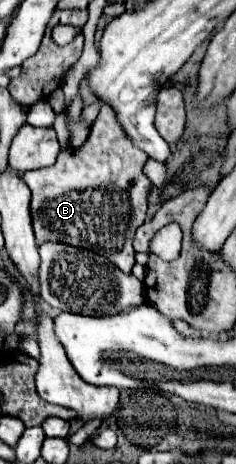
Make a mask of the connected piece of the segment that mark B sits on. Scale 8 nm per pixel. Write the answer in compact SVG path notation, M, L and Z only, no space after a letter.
M102 105L90 129L90 135L82 147L60 151L54 165L46 169L26 171L22 175L22 181L28 185L32 193L30 213L32 213L36 243L42 245L46 241L52 241L52 243L66 243L80 249L88 249L108 257L118 269L130 273L134 265L134 247L132 247L134 231L144 223L146 209L148 209L146 197L150 191L150 181L142 173L146 159L148 155L144 151L138 151L118 129L118 121L112 107Z

